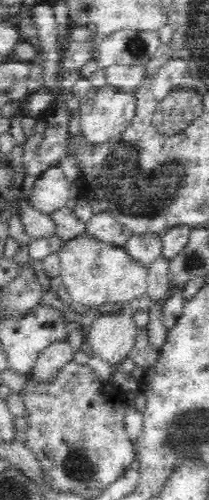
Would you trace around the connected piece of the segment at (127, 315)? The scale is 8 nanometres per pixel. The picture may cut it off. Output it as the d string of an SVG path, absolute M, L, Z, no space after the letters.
M112 308L95 317L85 333L85 339L94 353L110 363L122 362L136 338L138 328L133 314L125 308Z

